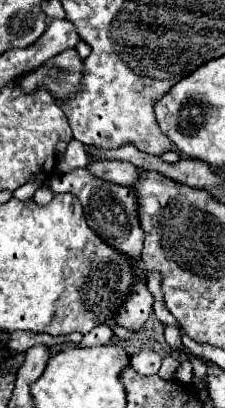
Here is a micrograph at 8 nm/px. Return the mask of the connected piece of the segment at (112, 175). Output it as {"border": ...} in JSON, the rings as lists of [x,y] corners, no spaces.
{"border":[[[91,161],[87,165],[89,173],[97,179],[117,183],[117,185],[131,185],[137,181],[141,169],[135,165],[127,165],[127,161]]]}

